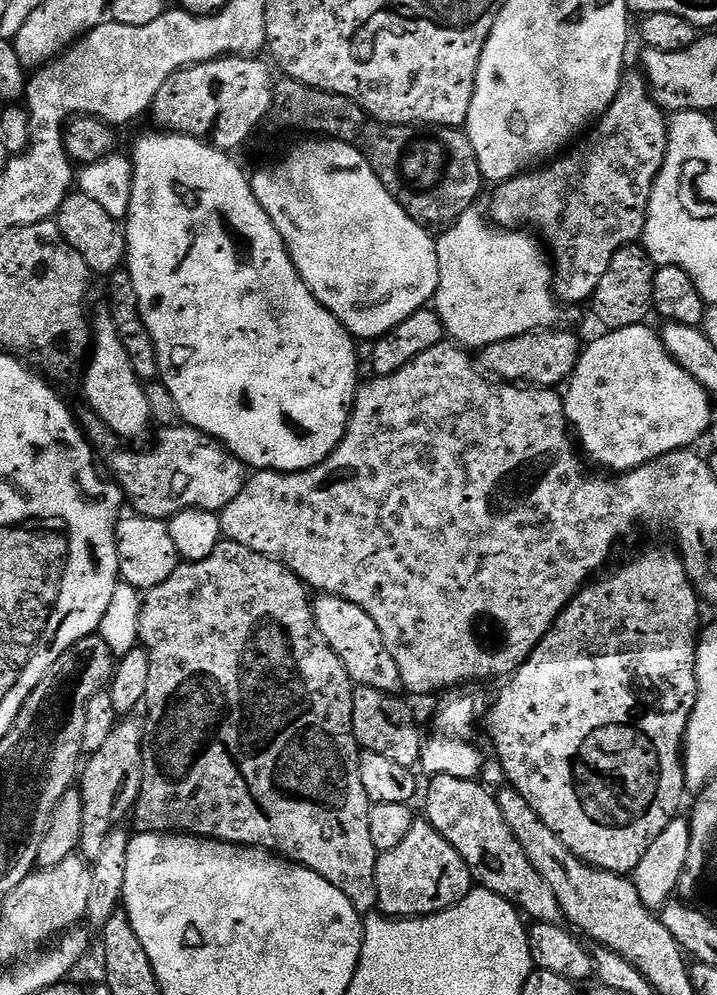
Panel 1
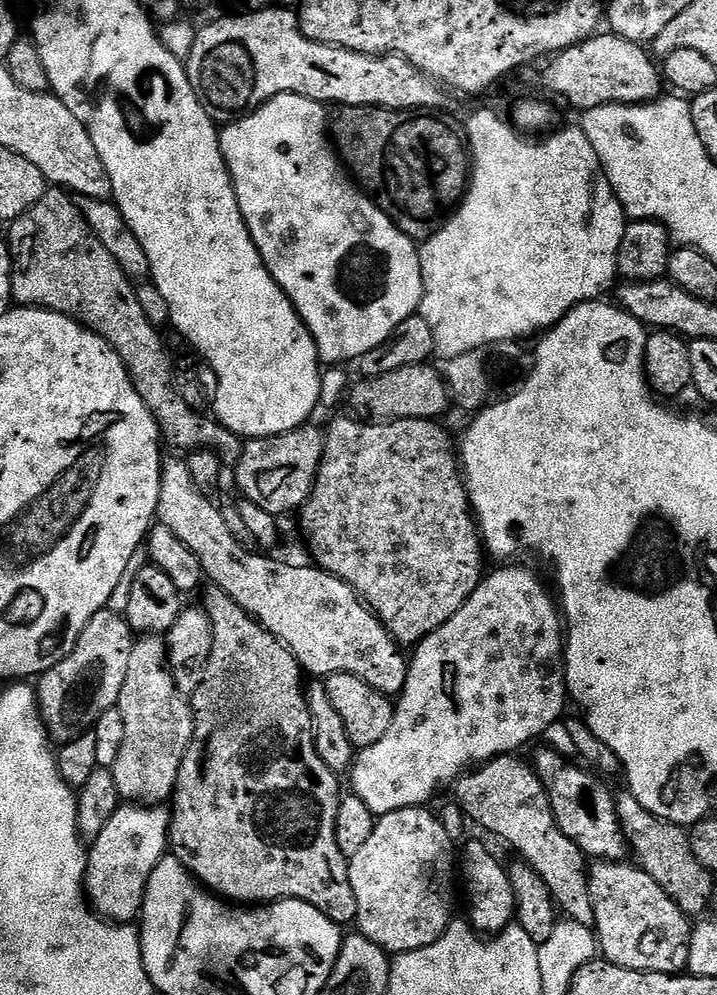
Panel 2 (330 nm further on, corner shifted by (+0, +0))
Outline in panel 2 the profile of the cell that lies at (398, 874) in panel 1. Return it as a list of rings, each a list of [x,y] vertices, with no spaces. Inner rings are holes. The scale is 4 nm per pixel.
[[[417,806],[379,817],[370,839],[348,861],[359,935],[389,954],[430,946],[454,919],[452,887],[456,878],[458,882],[458,852],[439,815],[431,816],[428,810]]]

